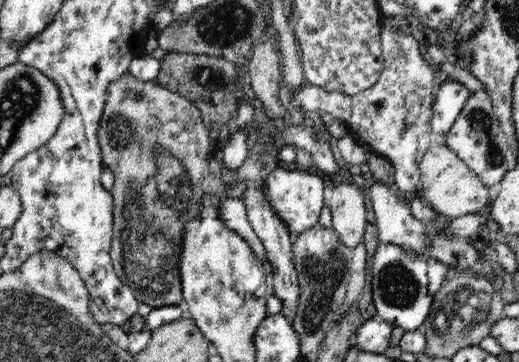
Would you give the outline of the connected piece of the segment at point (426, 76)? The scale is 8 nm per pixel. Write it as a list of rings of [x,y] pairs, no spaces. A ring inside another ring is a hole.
[[[383,22],[381,43],[384,71],[371,89],[356,96],[345,96],[305,84],[294,91],[292,104],[306,115],[317,115],[323,121],[345,120],[348,134],[392,163],[395,188],[404,194],[419,190],[421,186],[419,166],[433,144],[429,122],[441,77],[433,73],[431,63],[423,52],[423,45],[416,42],[413,36],[391,32],[390,27]]]

